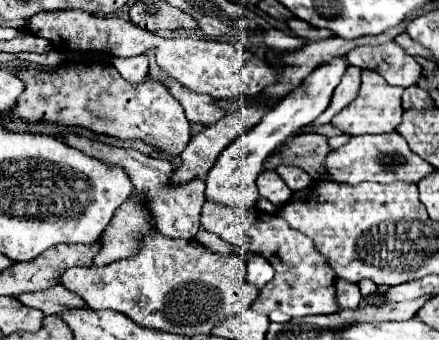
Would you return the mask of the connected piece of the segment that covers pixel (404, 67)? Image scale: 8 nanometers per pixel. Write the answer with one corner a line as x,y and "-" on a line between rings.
384,43
378,47
372,45
354,47
346,55
346,59
350,65
378,71
390,85
398,85
398,87
414,85
422,73
422,67
414,61
414,57
410,57
396,43

